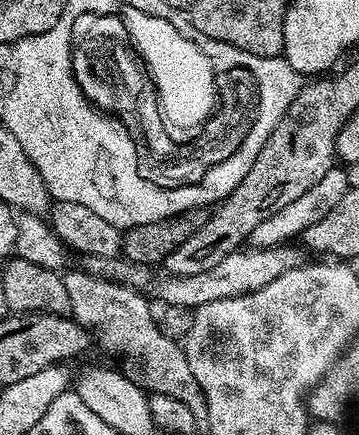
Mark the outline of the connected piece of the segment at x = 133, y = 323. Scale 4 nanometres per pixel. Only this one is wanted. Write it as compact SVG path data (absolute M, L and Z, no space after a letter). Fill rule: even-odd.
M81 267L67 268L62 273L62 282L68 291L69 316L92 334L104 352L132 361L128 375L141 389L172 395L172 399L188 403L198 418L205 418L206 397L200 391L200 383L196 383L196 375L192 375L192 367L188 367L186 350L160 331L155 310L150 310L151 302L143 294L118 281L92 275Z

